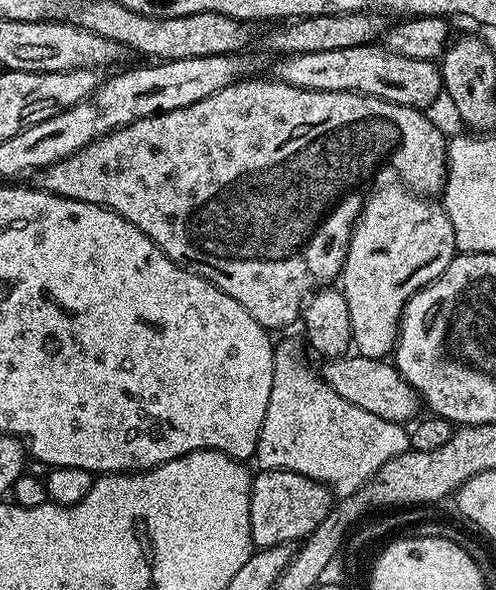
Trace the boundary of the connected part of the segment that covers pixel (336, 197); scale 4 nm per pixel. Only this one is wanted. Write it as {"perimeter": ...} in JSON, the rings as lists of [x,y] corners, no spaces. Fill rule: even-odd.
{"perimeter":[[[275,78],[264,79],[240,80],[218,90],[218,94],[210,94],[210,98],[202,98],[202,102],[194,102],[194,106],[154,114],[150,118],[142,118],[133,124],[115,128],[110,134],[70,154],[70,158],[62,158],[62,162],[43,169],[39,173],[38,184],[43,191],[55,196],[90,202],[117,212],[122,218],[126,218],[126,222],[138,226],[138,230],[149,236],[178,266],[206,278],[211,284],[218,286],[218,290],[230,294],[230,298],[234,298],[238,306],[246,306],[246,314],[250,314],[254,322],[275,330],[288,328],[295,320],[297,323],[308,297],[321,286],[331,285],[343,270],[346,250],[352,237],[352,225],[364,209],[366,199],[365,193],[360,193],[360,180],[370,179],[372,171],[379,164],[389,164],[396,171],[395,179],[403,187],[417,194],[439,193],[448,176],[448,140],[443,130],[428,117],[429,113],[418,108],[395,104],[377,96],[364,96],[361,92],[302,90],[298,86],[283,84]]]}

